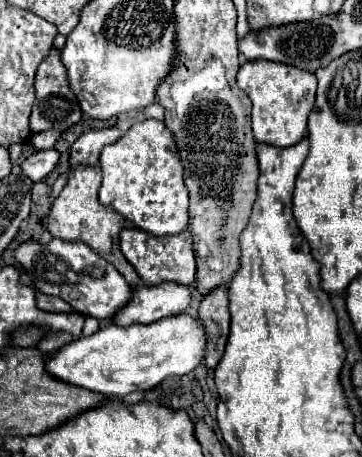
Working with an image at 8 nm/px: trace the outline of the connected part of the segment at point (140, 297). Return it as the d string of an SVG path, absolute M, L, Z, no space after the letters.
M160 283L152 287L138 285L134 289L134 299L130 299L112 321L118 325L154 323L162 317L176 315L178 311L182 313L192 303L192 289L192 285L180 283Z

